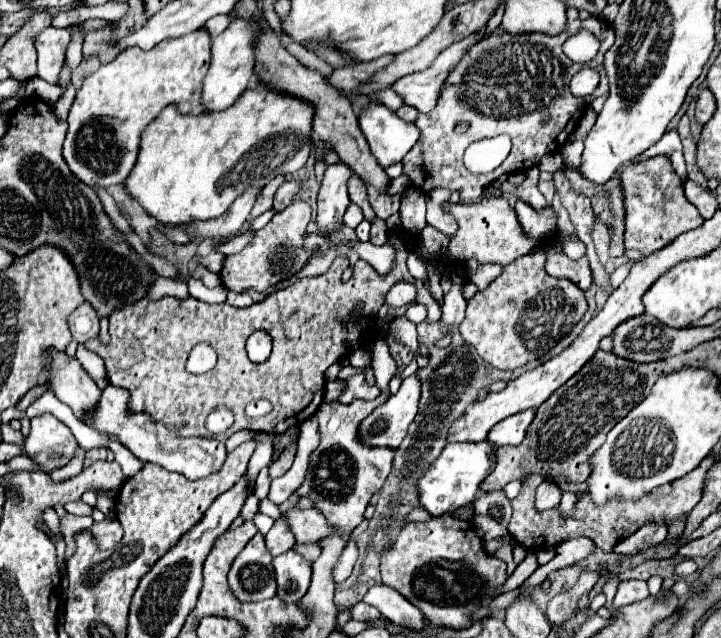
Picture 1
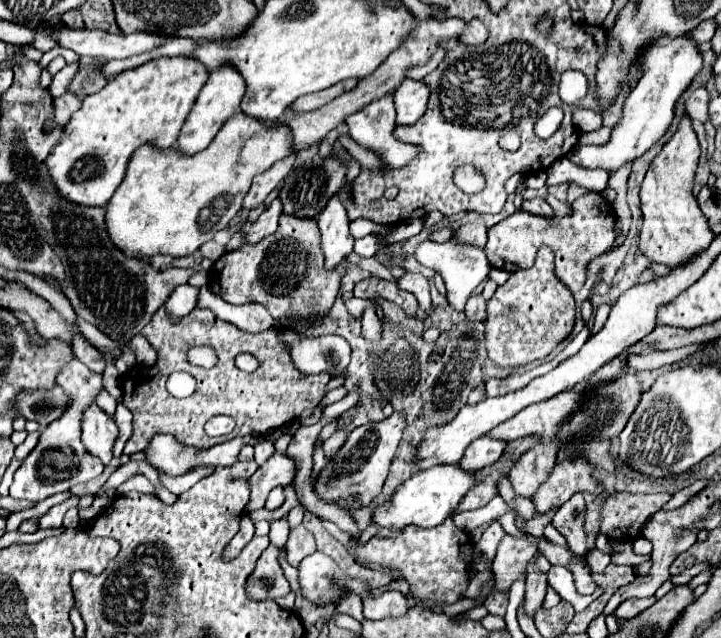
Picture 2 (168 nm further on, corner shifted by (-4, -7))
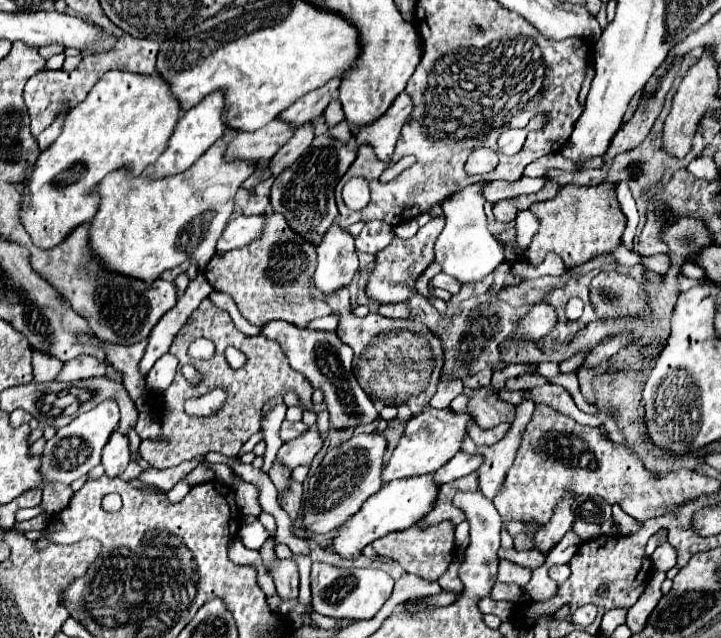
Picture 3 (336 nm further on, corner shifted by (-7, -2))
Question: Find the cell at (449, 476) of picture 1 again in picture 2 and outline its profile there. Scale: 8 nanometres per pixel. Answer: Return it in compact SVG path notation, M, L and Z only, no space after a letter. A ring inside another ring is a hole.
M435 465L407 479L385 505L373 511L373 521L389 529L401 529L407 525L417 525L427 529L435 527L453 515L453 511L459 507L467 491L475 485L479 485L477 471L465 471L461 465Z

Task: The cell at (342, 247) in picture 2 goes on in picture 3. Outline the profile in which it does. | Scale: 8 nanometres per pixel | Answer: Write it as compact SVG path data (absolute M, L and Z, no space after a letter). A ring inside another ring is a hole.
M332 226L318 246L318 266L312 282L322 294L334 294L348 286L358 270L354 238L340 226Z

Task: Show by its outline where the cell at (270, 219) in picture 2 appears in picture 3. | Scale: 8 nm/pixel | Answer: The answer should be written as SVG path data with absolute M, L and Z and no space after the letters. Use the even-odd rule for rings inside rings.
M238 216L230 220L216 242L216 252L224 254L258 238L258 234L262 234L262 218L264 216Z

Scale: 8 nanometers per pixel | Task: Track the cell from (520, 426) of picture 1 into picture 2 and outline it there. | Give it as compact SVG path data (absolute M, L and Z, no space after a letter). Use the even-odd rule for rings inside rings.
M485 435L483 439L475 439L475 443L471 443L471 447L467 449L467 455L459 461L459 465L473 471L483 469L495 463L503 455L505 447L507 447L507 441Z

